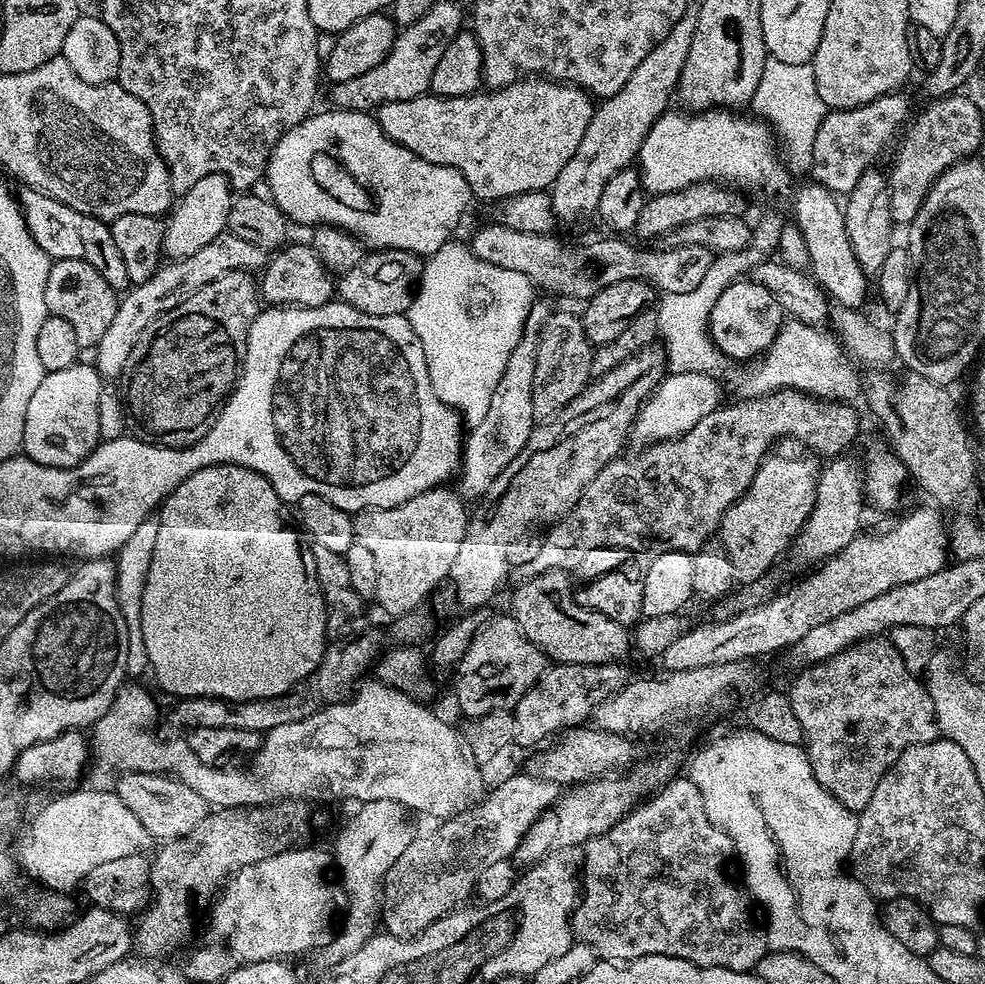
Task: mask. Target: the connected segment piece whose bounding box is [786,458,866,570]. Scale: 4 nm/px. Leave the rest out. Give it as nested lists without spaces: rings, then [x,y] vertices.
[[[832,458],[819,469],[816,479],[814,506],[786,553],[792,568],[811,569],[831,556],[836,556],[861,531],[860,519],[866,509],[864,482],[861,469],[855,468],[848,458]]]

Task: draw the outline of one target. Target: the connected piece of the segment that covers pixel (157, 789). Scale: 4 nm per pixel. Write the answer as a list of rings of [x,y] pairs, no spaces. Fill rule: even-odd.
[[[126,772],[119,779],[114,785],[116,796],[122,798],[122,802],[126,802],[130,810],[134,810],[153,841],[179,840],[190,834],[190,830],[194,830],[194,826],[198,826],[198,822],[202,822],[202,818],[210,814],[210,806],[204,801],[202,794],[198,794],[198,790],[192,790],[190,786],[171,776],[155,772]]]

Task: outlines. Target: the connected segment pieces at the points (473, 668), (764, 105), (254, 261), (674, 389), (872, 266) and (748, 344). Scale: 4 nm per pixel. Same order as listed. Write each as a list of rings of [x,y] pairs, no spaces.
[[[510,614],[489,619],[481,629],[470,650],[462,654],[454,669],[456,675],[456,704],[468,718],[485,716],[491,712],[515,709],[516,703],[538,682],[546,667],[546,657],[534,642],[525,638],[518,622]]]
[[[774,57],[764,64],[762,81],[752,99],[753,113],[771,126],[787,152],[789,170],[796,176],[811,173],[815,135],[828,109],[818,95],[811,63],[792,66]]]
[[[225,230],[221,236],[214,238],[214,242],[210,242],[210,246],[202,246],[198,254],[161,263],[160,269],[149,280],[129,287],[128,291],[120,296],[120,305],[114,314],[114,319],[106,334],[102,334],[102,342],[98,342],[94,349],[96,371],[104,378],[123,377],[128,370],[130,354],[134,346],[138,346],[138,338],[142,338],[142,330],[146,330],[146,326],[150,326],[154,318],[174,310],[174,306],[186,302],[190,294],[214,282],[214,278],[222,278],[222,274],[239,268],[244,272],[256,274],[268,264],[269,260],[269,253],[265,249],[254,246],[254,242],[242,242],[242,238]]]
[[[698,371],[674,372],[665,375],[660,381],[659,386],[655,391],[645,400],[642,407],[640,407],[639,414],[632,424],[632,429],[629,432],[629,439],[631,445],[635,449],[647,448],[652,444],[665,443],[672,439],[676,439],[685,433],[686,430],[692,429],[706,416],[712,413],[721,405],[720,394],[722,392],[718,383],[714,382],[715,377],[709,373],[702,373]]]
[[[869,170],[858,178],[858,182],[847,193],[842,204],[844,214],[843,235],[848,241],[850,256],[853,261],[860,263],[859,271],[864,274],[875,274],[882,270],[882,262],[886,262],[886,254],[894,247],[892,240],[892,194],[890,180],[877,170]]]
[[[733,282],[728,285],[726,290],[722,290],[718,302],[714,302],[714,306],[710,310],[708,334],[721,357],[728,359],[729,356],[732,360],[748,360],[751,356],[759,357],[772,345],[774,338],[780,333],[780,325],[785,323],[785,320],[786,314],[782,310],[778,298],[774,298],[774,294],[770,294],[770,290],[751,282]]]

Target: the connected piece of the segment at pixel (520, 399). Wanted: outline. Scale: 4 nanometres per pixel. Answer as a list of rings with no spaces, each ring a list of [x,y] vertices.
[[[537,299],[526,320],[522,338],[518,340],[514,354],[510,354],[510,362],[506,364],[498,386],[494,386],[494,398],[490,398],[486,418],[482,418],[482,422],[478,422],[463,441],[458,492],[465,501],[476,502],[487,496],[493,482],[508,469],[514,458],[518,458],[538,423],[534,414],[534,366],[538,363],[538,342],[549,315],[547,302]]]

